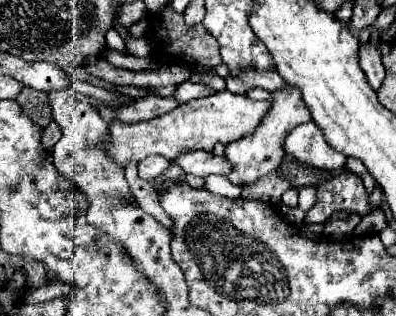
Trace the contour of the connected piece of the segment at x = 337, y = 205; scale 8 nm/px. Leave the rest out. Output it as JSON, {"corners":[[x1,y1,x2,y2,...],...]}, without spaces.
{"corners":[[343,169,323,181,323,185,317,185,317,201,307,211,305,223,325,223,327,217,335,211,367,215,375,209,367,199,369,195,363,187,361,177]]}

